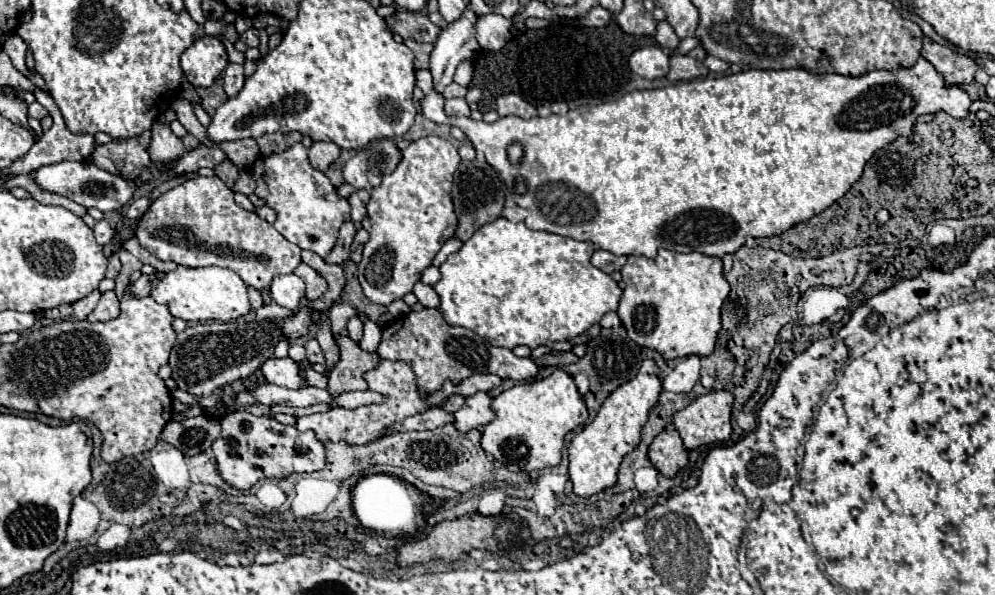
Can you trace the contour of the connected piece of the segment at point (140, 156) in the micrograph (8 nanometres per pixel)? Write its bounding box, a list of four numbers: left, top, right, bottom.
[88,129,152,179]

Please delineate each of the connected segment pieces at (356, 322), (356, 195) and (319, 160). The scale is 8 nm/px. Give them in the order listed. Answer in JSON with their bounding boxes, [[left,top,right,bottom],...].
[[347,316,363,344],[348,189,370,221],[308,141,340,171]]

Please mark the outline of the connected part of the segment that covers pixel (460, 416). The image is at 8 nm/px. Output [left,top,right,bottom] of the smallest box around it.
[454,391,494,433]

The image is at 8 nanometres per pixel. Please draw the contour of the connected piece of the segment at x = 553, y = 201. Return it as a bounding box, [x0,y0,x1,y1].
[416,57,972,257]

